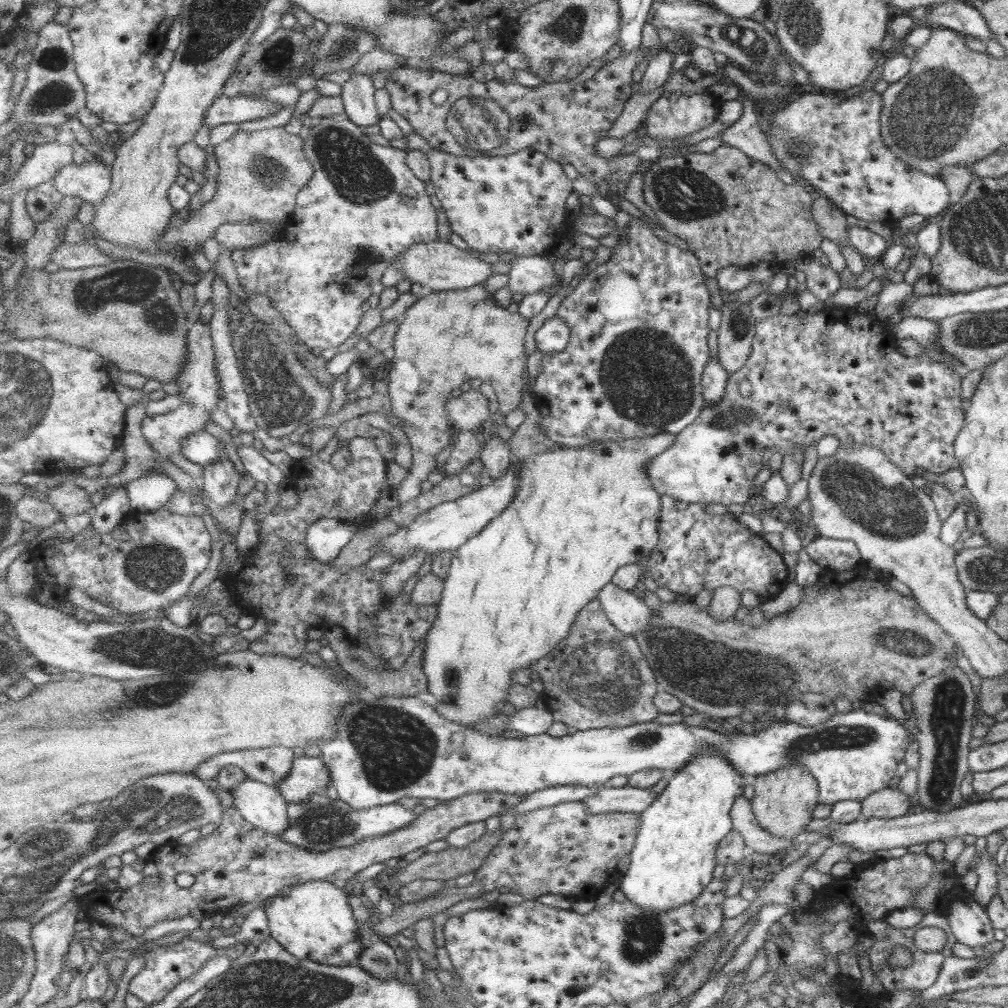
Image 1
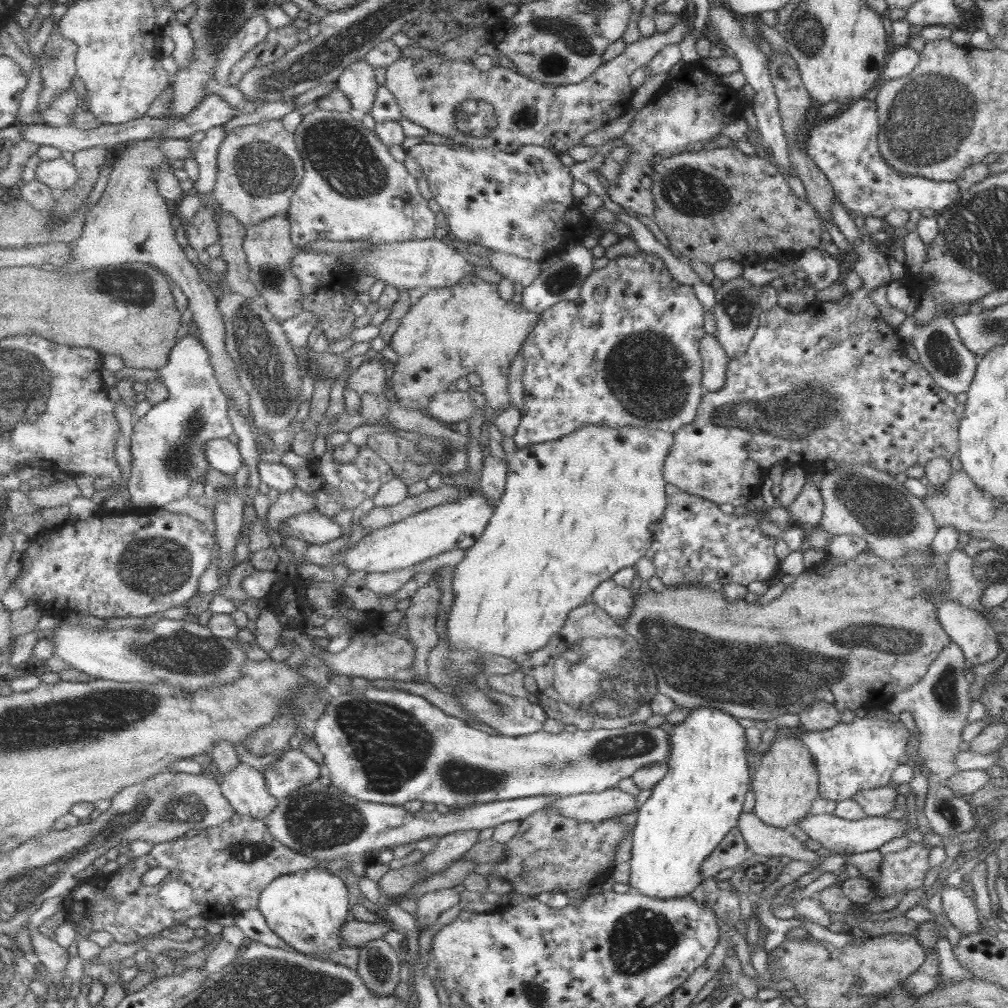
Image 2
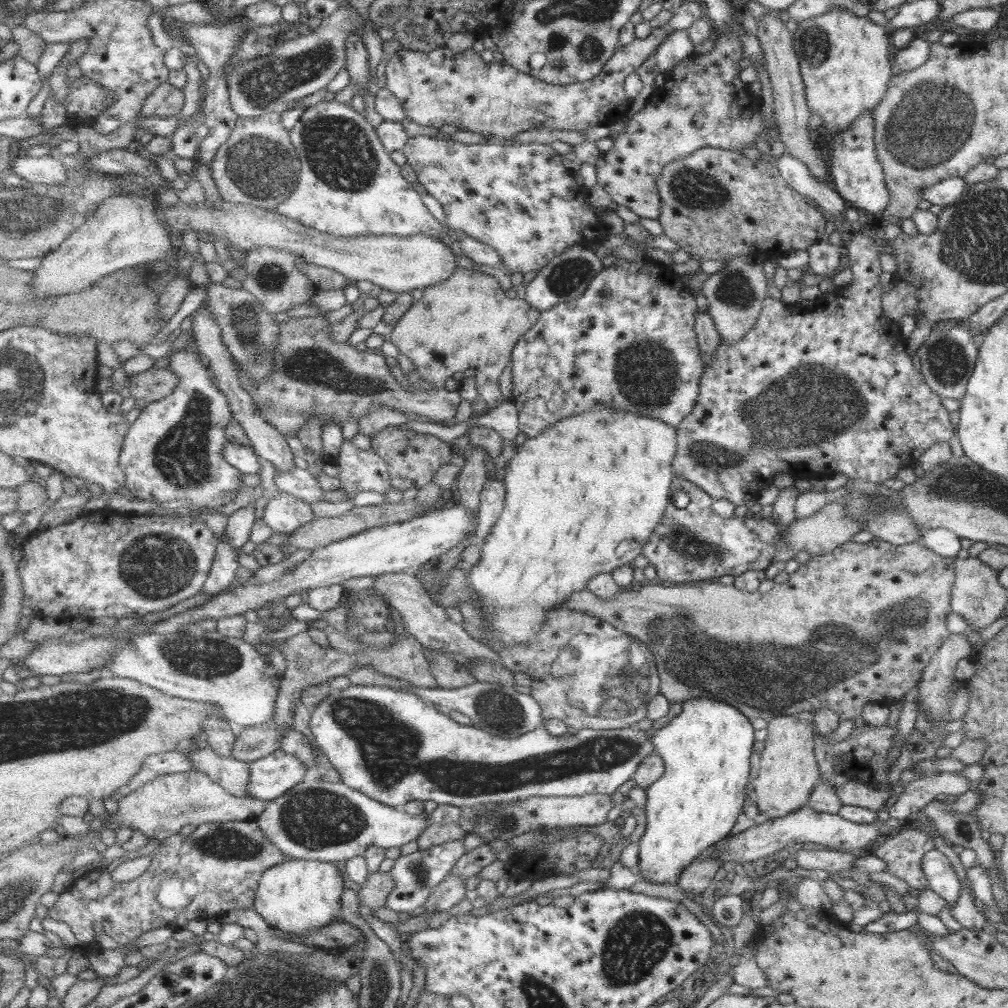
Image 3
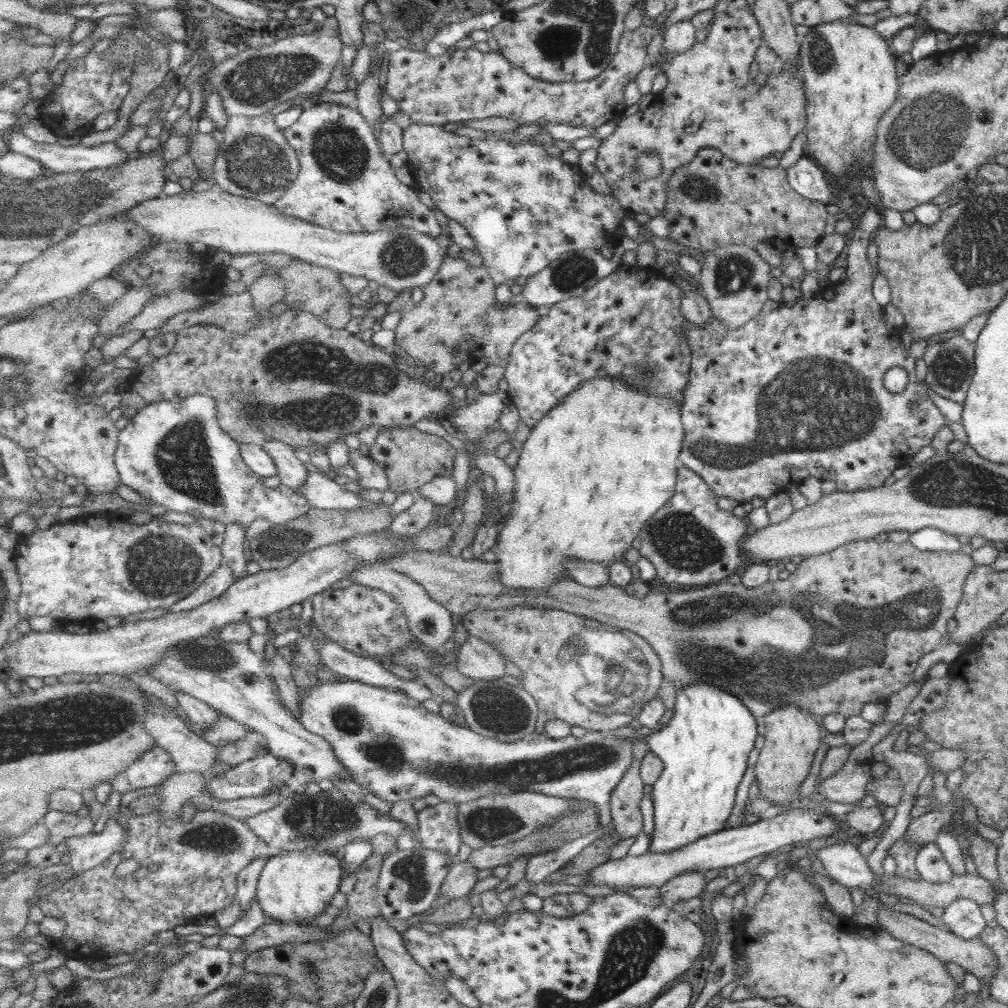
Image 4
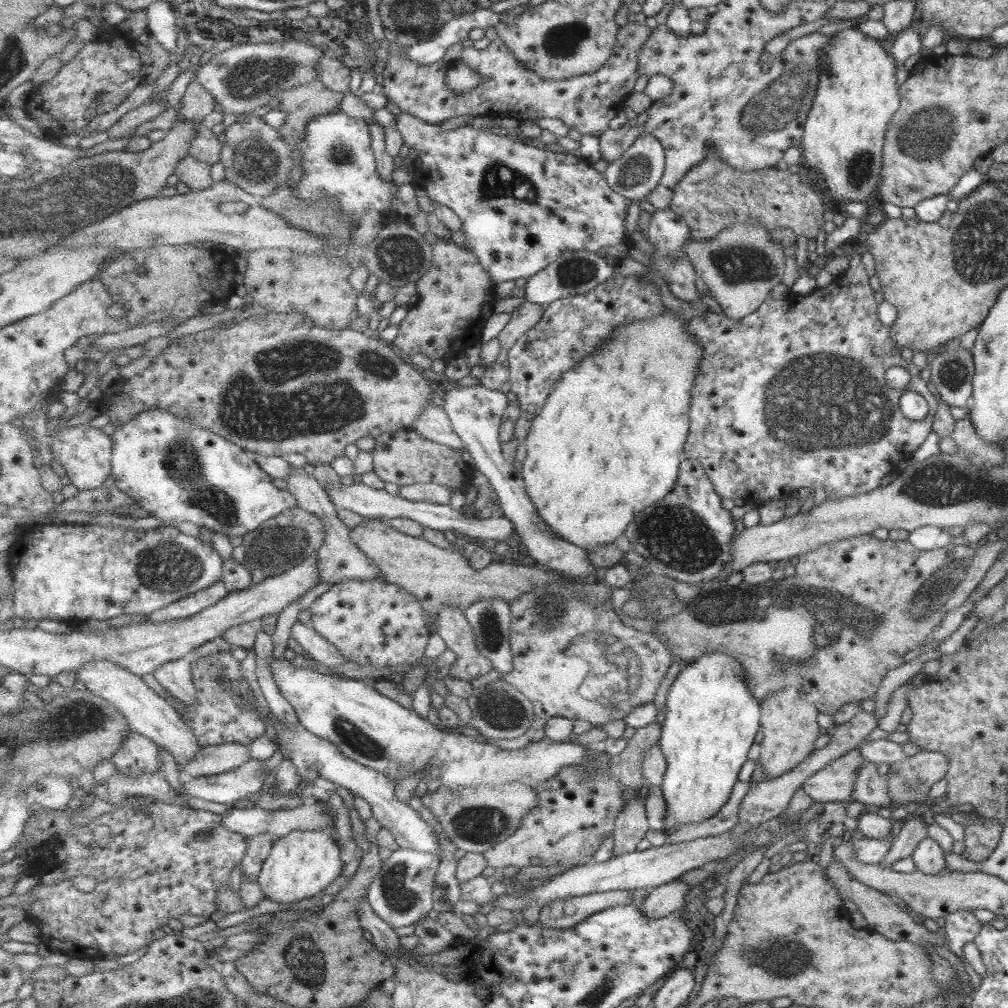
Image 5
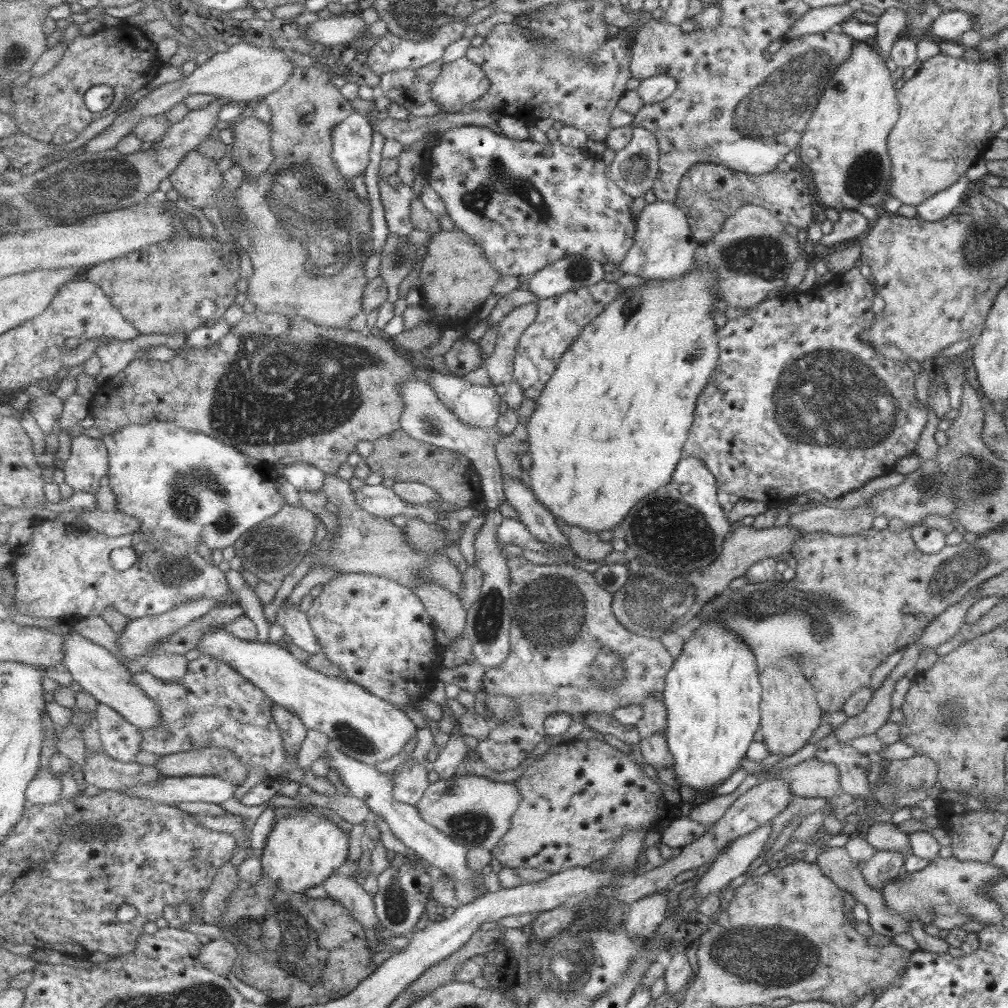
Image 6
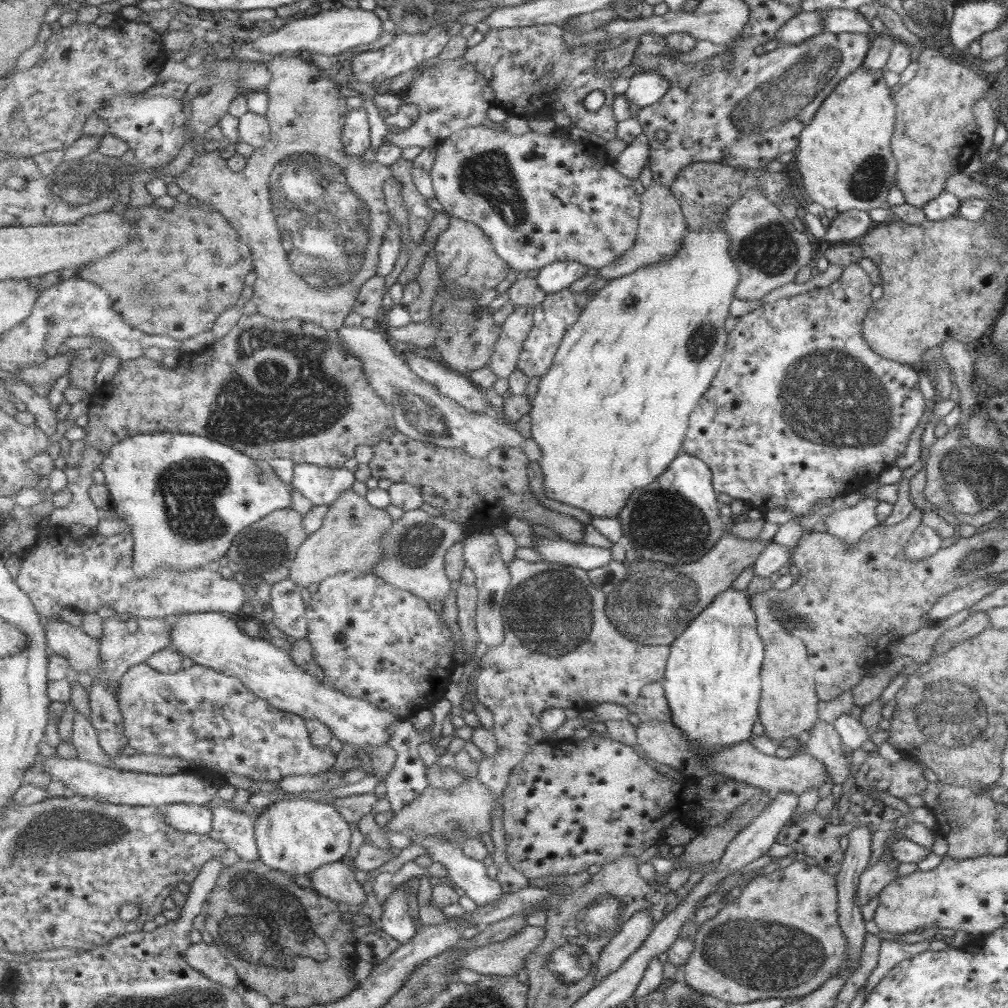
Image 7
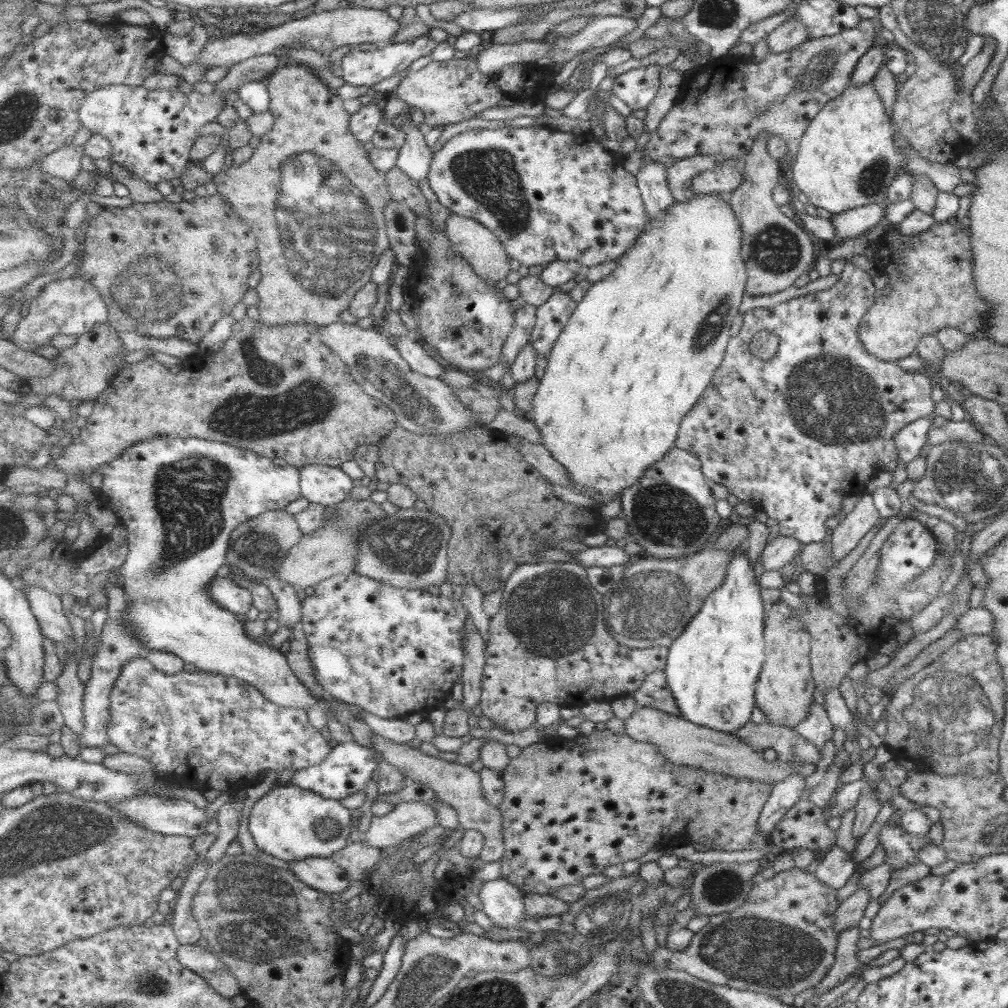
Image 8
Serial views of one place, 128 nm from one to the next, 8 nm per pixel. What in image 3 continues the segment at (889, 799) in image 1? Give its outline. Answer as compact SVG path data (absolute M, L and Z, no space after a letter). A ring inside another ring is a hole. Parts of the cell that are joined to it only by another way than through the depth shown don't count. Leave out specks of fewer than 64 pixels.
M851 779L846 784L839 785L834 790L841 805L858 806L877 812L884 807L885 799L889 797L889 789L883 793L863 783L859 779Z

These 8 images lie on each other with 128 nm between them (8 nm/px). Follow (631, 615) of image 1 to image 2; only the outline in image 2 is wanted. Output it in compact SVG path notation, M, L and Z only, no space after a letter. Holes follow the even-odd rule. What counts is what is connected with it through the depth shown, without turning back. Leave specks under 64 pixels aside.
M606 580L595 589L591 601L608 612L611 619L622 625L630 618L630 613L635 607L635 589L617 584L615 580Z

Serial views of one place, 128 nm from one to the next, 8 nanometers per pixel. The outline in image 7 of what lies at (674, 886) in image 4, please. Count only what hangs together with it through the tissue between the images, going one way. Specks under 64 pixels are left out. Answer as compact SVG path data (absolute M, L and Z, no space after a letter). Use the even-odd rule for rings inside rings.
M650 908L639 910L627 920L619 933L605 945L598 959L595 982L600 984L615 972L640 948L654 930Z

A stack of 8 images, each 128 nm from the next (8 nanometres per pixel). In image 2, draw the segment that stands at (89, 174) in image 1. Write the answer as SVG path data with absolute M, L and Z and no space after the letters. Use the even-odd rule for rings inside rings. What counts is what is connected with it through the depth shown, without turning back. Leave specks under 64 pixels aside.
M63 157L41 160L35 169L35 178L57 193L72 189L79 181L77 166Z

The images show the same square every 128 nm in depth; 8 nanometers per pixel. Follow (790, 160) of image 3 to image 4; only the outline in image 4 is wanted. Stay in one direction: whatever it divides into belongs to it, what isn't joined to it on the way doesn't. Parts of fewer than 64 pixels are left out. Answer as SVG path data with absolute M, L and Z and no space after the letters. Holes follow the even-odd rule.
M805 153L797 164L785 168L785 179L791 189L807 199L827 204L832 196L823 178L822 168Z

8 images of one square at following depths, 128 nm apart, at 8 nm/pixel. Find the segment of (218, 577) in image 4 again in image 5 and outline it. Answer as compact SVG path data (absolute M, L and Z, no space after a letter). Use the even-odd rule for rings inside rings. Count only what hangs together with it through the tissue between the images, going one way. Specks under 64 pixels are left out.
M224 581L211 584L207 589L195 592L194 595L187 595L176 603L168 604L165 608L152 612L152 614L148 615L147 622L150 624L160 624L194 616L213 606L213 604L217 604L221 598L225 598L227 595L228 590Z

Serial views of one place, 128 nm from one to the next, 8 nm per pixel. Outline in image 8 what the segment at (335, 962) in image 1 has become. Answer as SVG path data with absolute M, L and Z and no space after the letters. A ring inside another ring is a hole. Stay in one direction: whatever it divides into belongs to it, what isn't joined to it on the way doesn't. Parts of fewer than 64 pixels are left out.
M290 780L274 786L263 798L254 802L248 828L258 849L290 864L310 858L331 859L335 852L351 842L352 823L351 809L345 808L339 800L301 788Z

